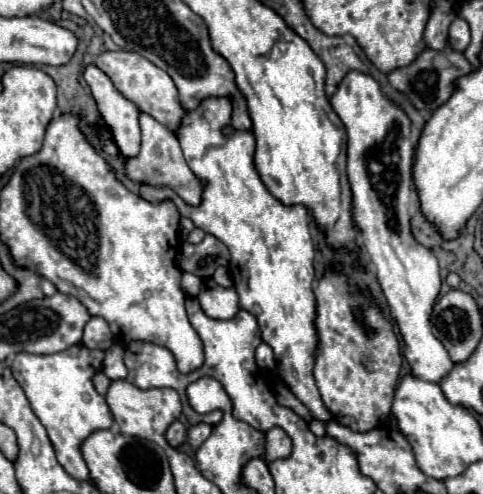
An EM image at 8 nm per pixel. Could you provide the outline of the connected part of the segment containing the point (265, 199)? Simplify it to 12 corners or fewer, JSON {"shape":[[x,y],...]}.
{"shape":[[229,97],[187,111],[177,139],[203,183],[181,217],[231,251],[239,307],[315,419],[309,211],[257,175]]}

